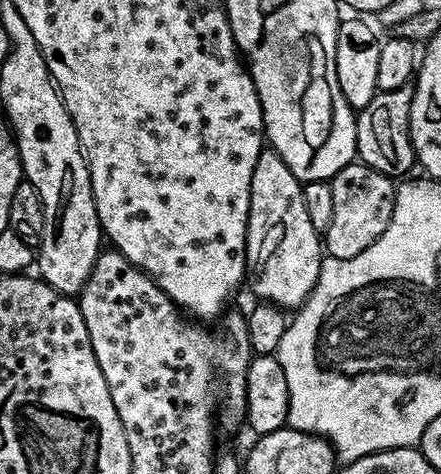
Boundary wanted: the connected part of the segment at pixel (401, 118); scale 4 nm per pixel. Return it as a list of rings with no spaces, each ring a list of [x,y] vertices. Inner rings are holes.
[[[410,85],[392,90],[379,90],[373,96],[373,100],[369,100],[367,107],[358,111],[355,120],[357,132],[355,149],[358,161],[364,162],[377,172],[386,174],[392,180],[410,175],[411,166],[416,165],[415,150],[411,146],[411,131],[407,129],[411,111],[411,92]]]

